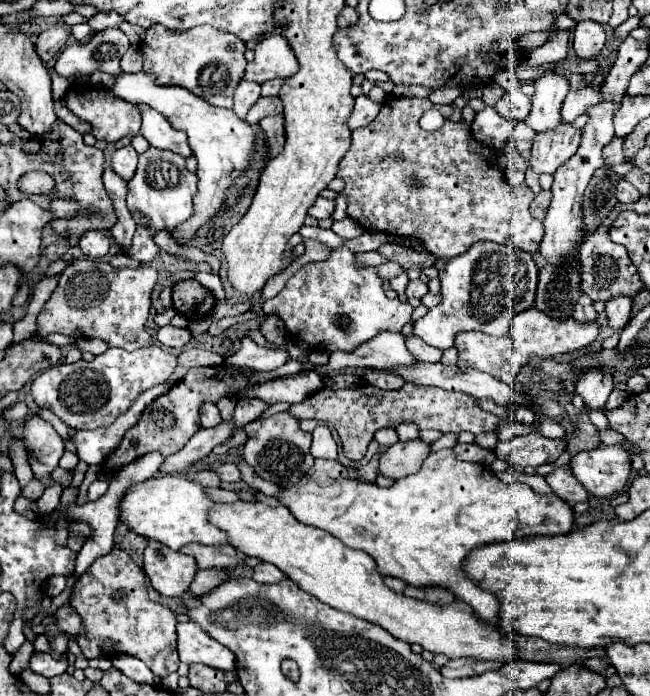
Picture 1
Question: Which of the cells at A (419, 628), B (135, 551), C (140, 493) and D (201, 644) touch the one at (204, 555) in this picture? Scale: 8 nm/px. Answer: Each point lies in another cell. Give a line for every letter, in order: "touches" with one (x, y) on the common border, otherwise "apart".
A: touches (232, 546)
B: apart
C: touches (202, 543)
D: apart

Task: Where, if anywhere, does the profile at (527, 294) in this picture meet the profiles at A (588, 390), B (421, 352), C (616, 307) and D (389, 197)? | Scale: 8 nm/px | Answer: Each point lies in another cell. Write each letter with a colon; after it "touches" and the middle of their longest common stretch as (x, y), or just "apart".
A: apart
B: touches (426, 343)
C: apart
D: touches (489, 241)

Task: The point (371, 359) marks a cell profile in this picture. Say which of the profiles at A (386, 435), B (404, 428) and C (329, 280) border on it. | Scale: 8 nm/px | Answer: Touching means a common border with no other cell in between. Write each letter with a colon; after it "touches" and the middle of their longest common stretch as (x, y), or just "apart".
A: apart
B: apart
C: touches (364, 341)

